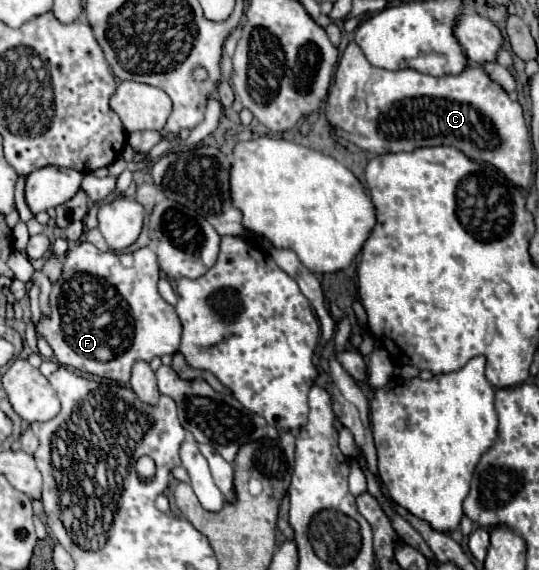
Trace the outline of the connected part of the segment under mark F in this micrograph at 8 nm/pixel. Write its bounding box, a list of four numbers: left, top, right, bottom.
[36,241,182,385]

